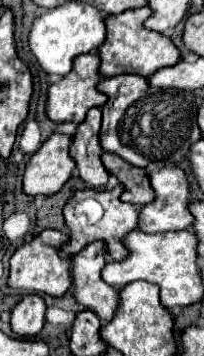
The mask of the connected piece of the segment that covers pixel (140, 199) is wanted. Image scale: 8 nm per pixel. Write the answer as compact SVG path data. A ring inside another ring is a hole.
M103 153L103 165L125 185L123 199L133 205L147 205L155 199L155 191L151 191L151 183L147 179L147 171L141 167L133 167L117 155Z

